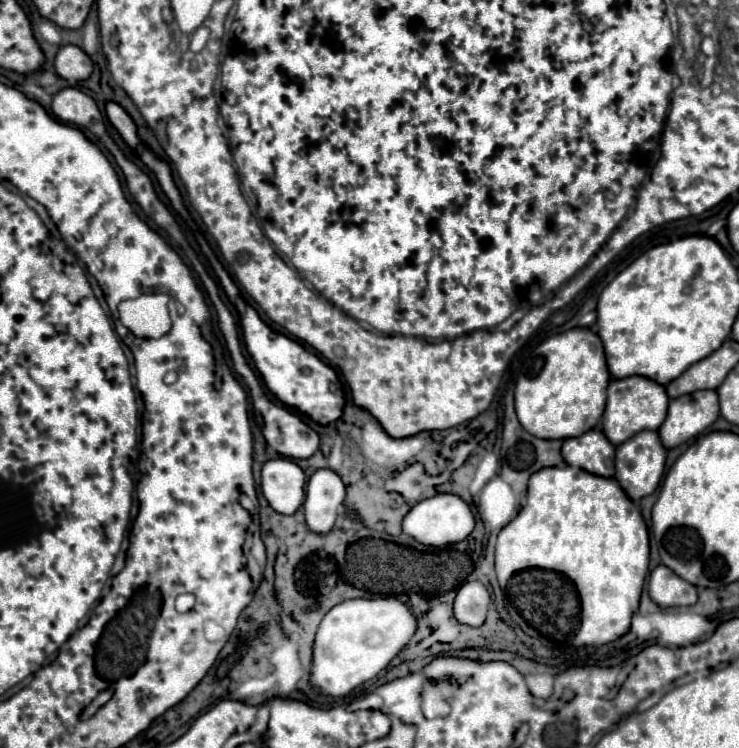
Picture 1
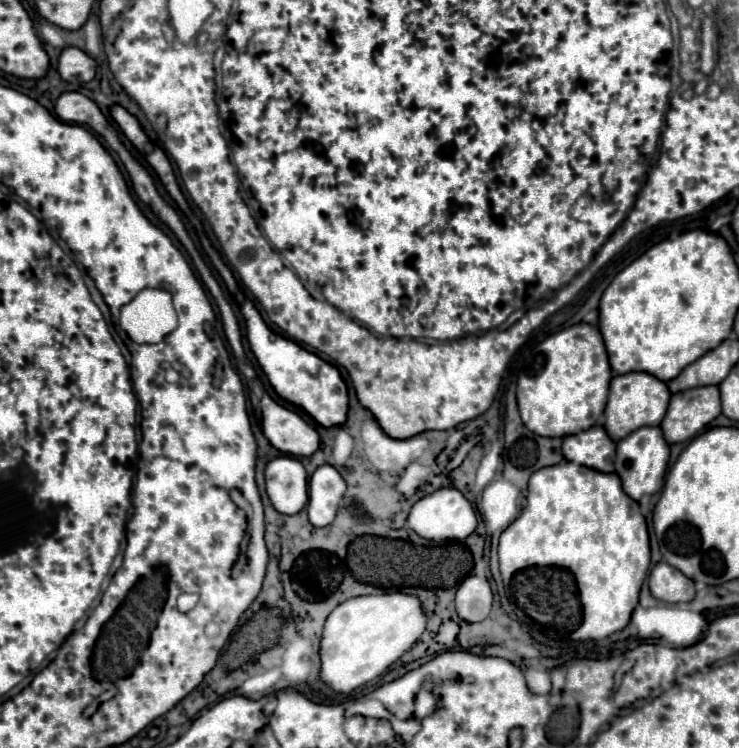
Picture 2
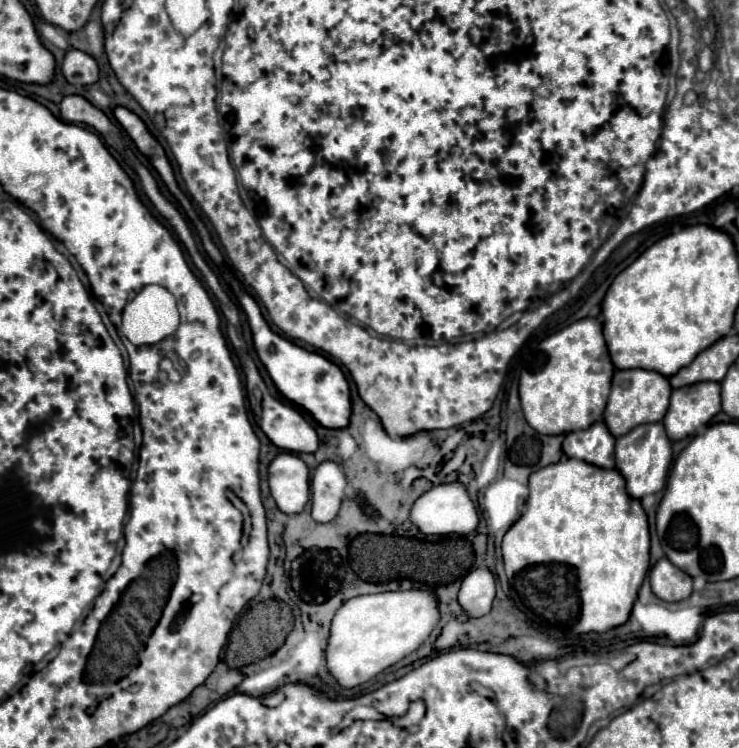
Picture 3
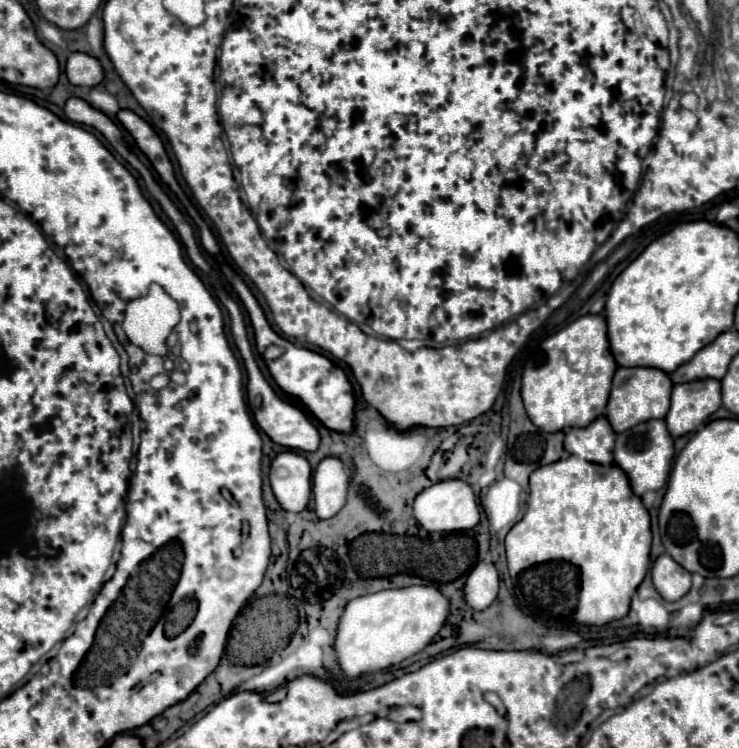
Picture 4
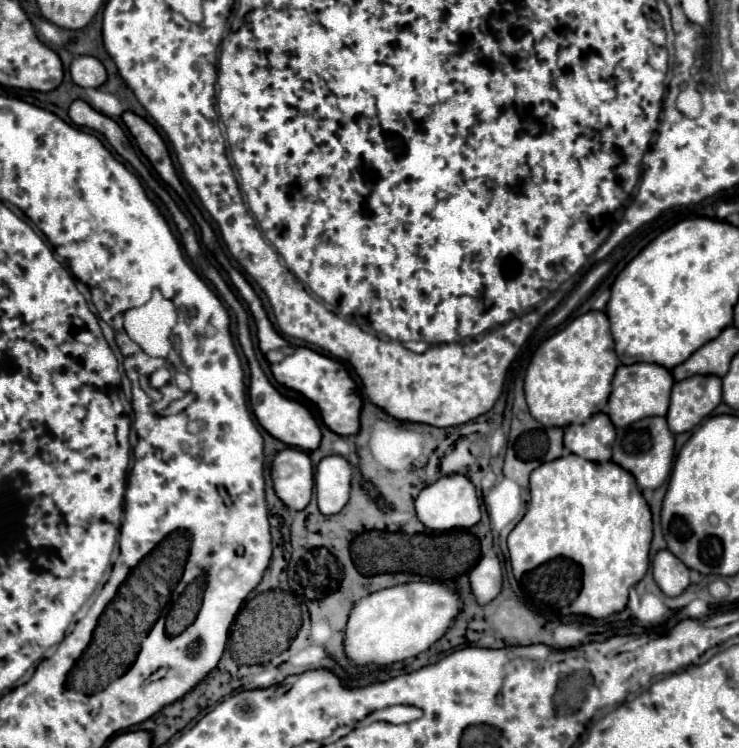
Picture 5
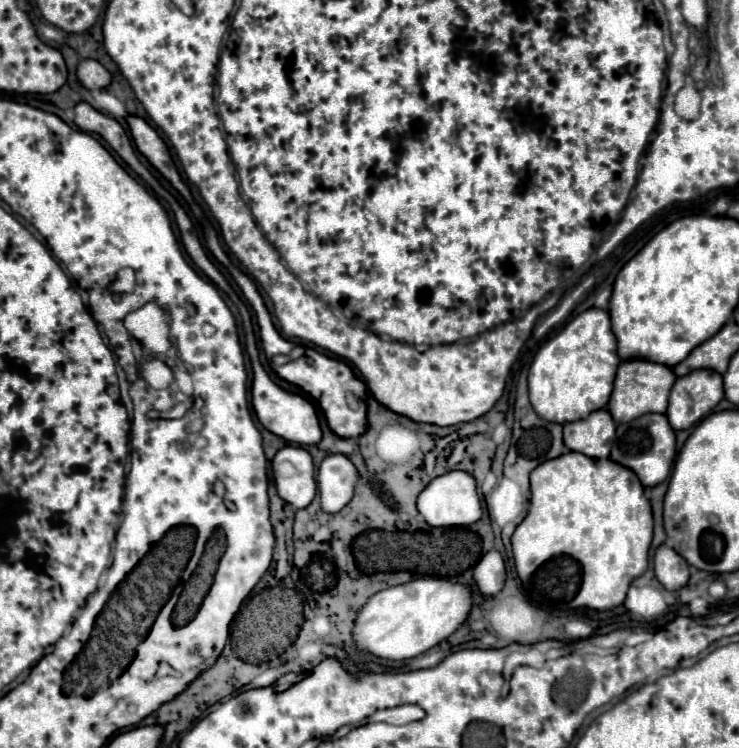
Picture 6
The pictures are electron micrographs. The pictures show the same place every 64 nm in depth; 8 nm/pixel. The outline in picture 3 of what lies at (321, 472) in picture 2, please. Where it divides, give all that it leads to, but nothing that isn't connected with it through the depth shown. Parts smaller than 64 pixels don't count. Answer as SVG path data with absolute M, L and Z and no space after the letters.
M322 462L314 470L310 490L312 490L312 518L320 524L334 520L346 490L346 476L342 468L334 462Z

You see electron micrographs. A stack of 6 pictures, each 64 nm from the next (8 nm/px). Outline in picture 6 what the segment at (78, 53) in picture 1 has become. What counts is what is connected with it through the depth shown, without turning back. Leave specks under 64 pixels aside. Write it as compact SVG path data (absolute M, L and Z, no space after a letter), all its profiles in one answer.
M92 58L78 62L76 76L78 76L78 82L82 82L82 86L88 90L106 88L110 84L108 70L98 60L92 60Z

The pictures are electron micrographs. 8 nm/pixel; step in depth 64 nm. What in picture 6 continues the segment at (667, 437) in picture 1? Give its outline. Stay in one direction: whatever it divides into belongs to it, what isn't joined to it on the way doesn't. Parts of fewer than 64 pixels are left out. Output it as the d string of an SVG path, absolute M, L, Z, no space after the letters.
M694 370L674 382L666 412L668 422L674 430L686 430L706 418L722 398L722 376L712 370Z

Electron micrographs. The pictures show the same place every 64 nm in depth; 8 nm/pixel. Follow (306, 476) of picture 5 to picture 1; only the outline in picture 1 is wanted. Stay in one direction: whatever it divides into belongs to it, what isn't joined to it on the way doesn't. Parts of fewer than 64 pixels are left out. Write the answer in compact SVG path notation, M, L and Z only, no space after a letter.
M274 458L262 466L262 494L278 514L294 514L304 502L306 476L288 458Z

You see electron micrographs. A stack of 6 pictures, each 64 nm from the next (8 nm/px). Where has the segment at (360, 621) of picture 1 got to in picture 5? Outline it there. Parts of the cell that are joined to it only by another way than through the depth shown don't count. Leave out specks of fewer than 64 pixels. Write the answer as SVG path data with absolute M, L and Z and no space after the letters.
M410 582L374 592L358 600L350 610L344 630L346 660L350 666L386 666L418 656L444 636L460 610L460 596L438 582Z

